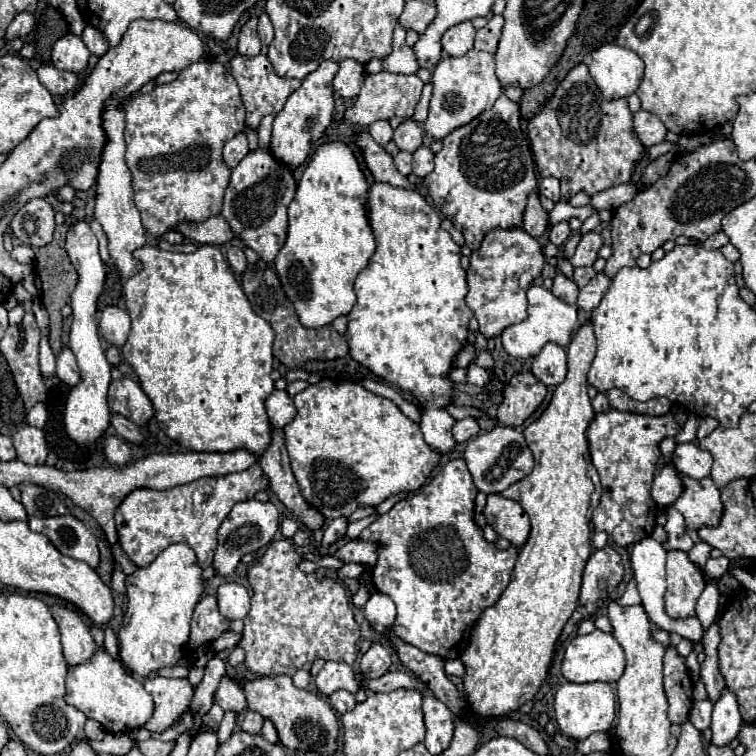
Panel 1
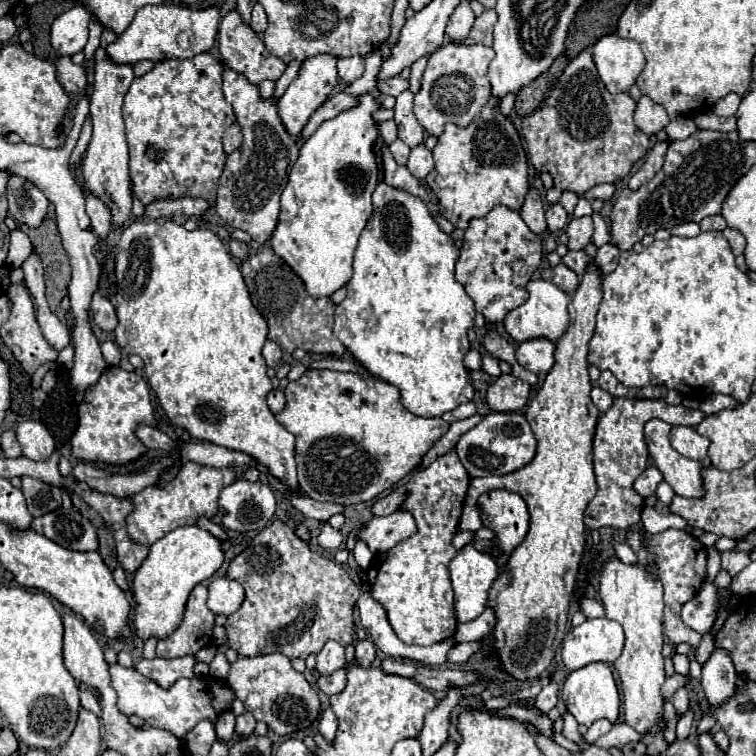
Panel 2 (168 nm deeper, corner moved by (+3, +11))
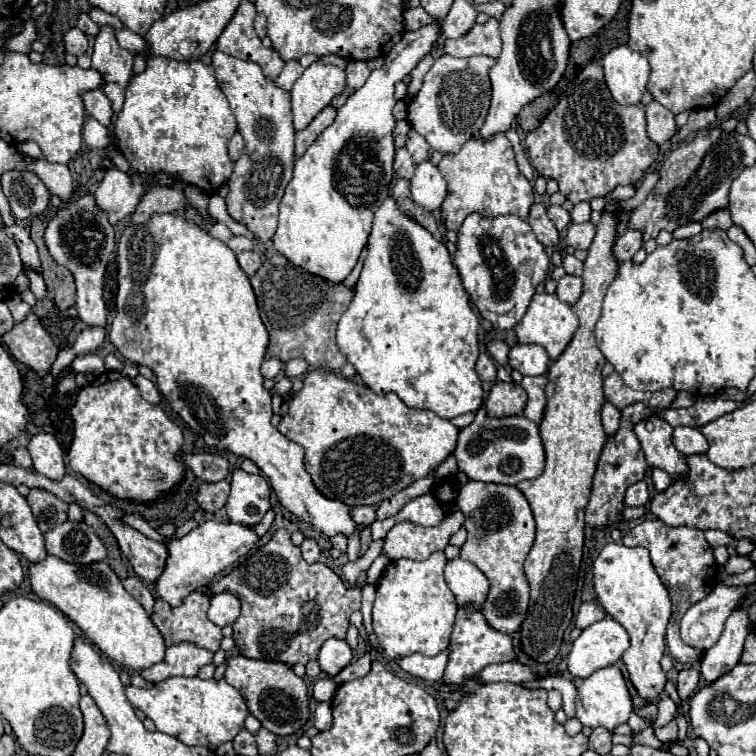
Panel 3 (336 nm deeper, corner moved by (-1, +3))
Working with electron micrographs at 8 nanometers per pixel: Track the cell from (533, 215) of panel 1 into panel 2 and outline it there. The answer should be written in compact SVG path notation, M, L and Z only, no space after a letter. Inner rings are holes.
M530 190L522 208L520 208L522 220L528 224L528 228L534 234L544 234L548 232L546 228L546 218L544 218L544 202L536 190Z

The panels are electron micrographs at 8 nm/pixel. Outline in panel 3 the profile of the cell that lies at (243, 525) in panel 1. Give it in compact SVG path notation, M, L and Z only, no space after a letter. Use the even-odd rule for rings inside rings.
M244 470L232 472L232 490L226 502L228 520L236 524L248 524L254 528L262 522L270 504L270 484L260 474L246 474Z

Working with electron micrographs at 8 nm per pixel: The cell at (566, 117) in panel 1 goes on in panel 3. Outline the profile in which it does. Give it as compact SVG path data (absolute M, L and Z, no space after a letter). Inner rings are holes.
M590 62L566 90L566 94L558 100L554 110L542 120L542 124L528 132L524 138L524 146L530 158L530 164L538 170L546 180L556 180L560 192L572 202L578 204L582 200L594 200L598 196L606 198L616 186L636 184L646 170L658 158L658 146L646 134L646 116L640 106L620 106L604 84L602 66L598 62Z

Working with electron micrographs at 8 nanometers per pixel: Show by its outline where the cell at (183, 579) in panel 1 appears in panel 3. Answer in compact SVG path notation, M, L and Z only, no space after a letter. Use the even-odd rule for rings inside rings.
M208 520L200 524L198 528L194 528L192 532L188 532L178 540L170 540L166 546L168 558L166 558L164 572L154 582L156 598L164 600L166 604L172 604L172 608L180 606L190 592L204 588L206 584L212 584L216 574L220 574L224 568L234 564L256 542L258 542L258 536L252 532L252 528L246 528L234 522L216 522L216 520Z

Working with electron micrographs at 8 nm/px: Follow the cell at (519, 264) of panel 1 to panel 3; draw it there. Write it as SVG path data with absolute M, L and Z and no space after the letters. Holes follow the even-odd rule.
M470 214L458 232L458 244L456 246L458 246L458 252L454 256L454 264L460 272L462 286L470 294L480 316L490 320L492 326L498 330L514 328L514 324L524 316L524 312L526 312L526 308L534 296L536 286L540 282L544 282L544 278L548 276L548 270L550 270L546 248L538 242L530 224L518 216L484 218L480 214Z

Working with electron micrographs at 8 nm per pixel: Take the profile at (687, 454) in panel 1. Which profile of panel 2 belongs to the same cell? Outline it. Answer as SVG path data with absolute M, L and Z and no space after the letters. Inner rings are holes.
M672 426L670 444L682 456L698 462L702 462L708 452L708 438L698 434L696 428L690 428L690 426Z

